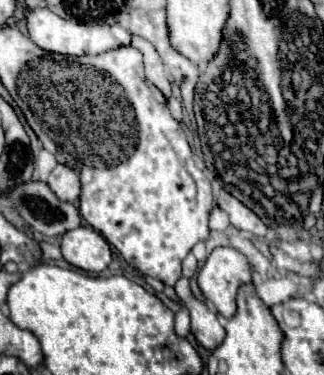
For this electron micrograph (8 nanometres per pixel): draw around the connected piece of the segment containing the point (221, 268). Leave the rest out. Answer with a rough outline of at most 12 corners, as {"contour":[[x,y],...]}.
{"contour":[[214,248],[198,272],[206,302],[236,314],[250,264],[234,248]]}

